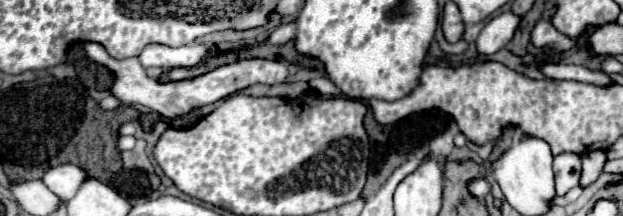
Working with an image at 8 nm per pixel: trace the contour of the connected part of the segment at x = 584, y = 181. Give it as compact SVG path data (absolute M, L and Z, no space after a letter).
M591 150L583 156L583 178L581 178L581 186L589 186L593 184L599 174L603 172L603 166L607 162L607 156L603 150Z

